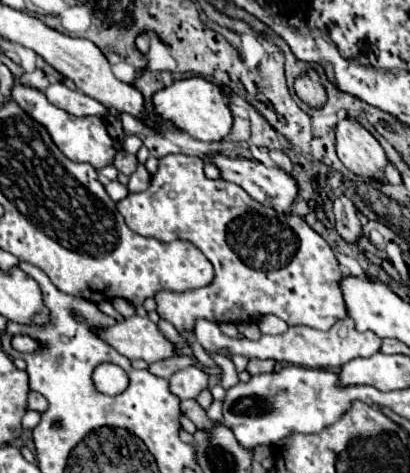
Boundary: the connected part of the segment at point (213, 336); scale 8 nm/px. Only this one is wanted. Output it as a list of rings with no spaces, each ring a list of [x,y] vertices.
[[[344,317],[344,319],[336,321],[336,325],[332,325],[332,329],[328,329],[328,331],[296,325],[296,327],[290,327],[286,333],[262,335],[256,341],[250,341],[246,337],[244,339],[226,337],[214,323],[198,321],[194,335],[196,335],[198,343],[210,353],[220,353],[226,357],[244,355],[248,359],[274,359],[276,363],[284,361],[288,365],[300,365],[300,367],[308,367],[308,369],[332,369],[332,371],[340,369],[344,363],[348,363],[356,357],[374,355],[382,345],[382,339],[376,337],[372,331],[356,331],[352,317]]]

